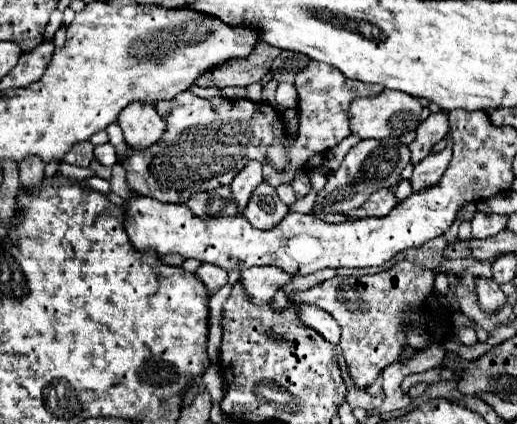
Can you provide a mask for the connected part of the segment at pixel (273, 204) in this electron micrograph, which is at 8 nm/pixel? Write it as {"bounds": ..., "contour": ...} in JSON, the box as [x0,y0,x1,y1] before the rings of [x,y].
{"bounds":[244,183,288,229],"contour":[[[262,183],[254,189],[246,209],[244,209],[244,217],[260,229],[268,229],[268,227],[276,227],[276,223],[280,223],[280,219],[284,219],[284,215],[288,213],[288,205],[284,205],[278,195],[276,189],[268,183]]]}

